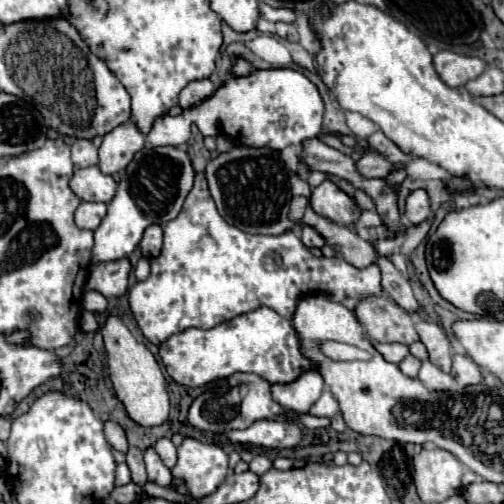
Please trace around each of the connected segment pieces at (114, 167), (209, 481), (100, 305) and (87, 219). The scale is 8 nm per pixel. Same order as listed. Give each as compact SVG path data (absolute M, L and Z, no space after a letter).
M134 122L120 124L112 132L108 132L108 136L104 136L102 146L98 148L100 170L104 174L116 174L124 170L132 162L134 154L144 148L144 140L146 136Z
M184 438L178 446L178 462L172 474L186 482L194 498L212 494L224 482L226 472L228 454L220 446L204 444L194 438Z
M88 290L88 292L84 292L84 296L82 296L82 308L84 310L88 310L88 312L104 312L106 310L106 306L108 306L108 300L100 294L100 292L96 292L96 290Z
M82 202L76 208L74 220L76 220L78 228L96 230L104 216L106 216L106 204L102 204L102 202Z

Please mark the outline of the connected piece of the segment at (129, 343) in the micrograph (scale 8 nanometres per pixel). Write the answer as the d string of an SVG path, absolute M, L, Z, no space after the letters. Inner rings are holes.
M110 316L106 324L102 326L102 336L104 336L104 346L108 354L108 372L110 380L114 384L114 392L118 400L124 404L128 416L138 422L140 426L160 426L168 420L170 412L170 396L166 390L166 378L154 358L154 354L136 338L130 334L126 324Z

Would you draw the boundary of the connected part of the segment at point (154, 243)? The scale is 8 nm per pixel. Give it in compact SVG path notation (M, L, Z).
M150 224L146 228L140 248L146 258L154 258L160 254L160 248L162 248L162 226L160 224Z

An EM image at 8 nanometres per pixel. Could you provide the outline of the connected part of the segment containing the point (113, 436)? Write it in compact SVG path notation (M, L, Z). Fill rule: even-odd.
M106 422L106 436L110 440L110 444L120 450L120 452L126 452L126 438L124 438L124 432L120 426L116 426L114 422Z

